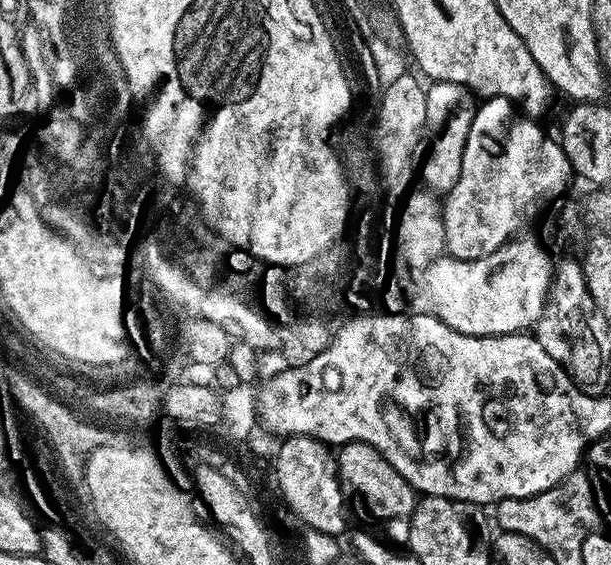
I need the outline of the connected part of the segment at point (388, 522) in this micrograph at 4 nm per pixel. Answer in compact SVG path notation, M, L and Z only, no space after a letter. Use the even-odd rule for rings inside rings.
M368 443L342 444L337 451L337 466L339 485L349 500L350 510L352 507L361 518L368 519L380 536L388 535L383 537L392 544L406 544L417 502L415 488L408 485L405 477L401 477L397 469L393 469L390 461L376 447L370 447Z

